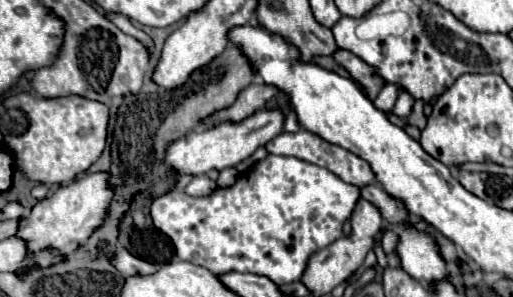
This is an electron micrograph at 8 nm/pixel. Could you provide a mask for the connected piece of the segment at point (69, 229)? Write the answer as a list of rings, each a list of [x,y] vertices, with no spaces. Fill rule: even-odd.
[[[105,172],[85,174],[67,186],[59,186],[51,196],[39,200],[29,216],[19,218],[17,238],[25,242],[27,254],[35,254],[39,250],[63,250],[71,244],[89,238],[89,232],[105,220],[105,208],[113,198],[113,188],[109,188],[109,176]]]

